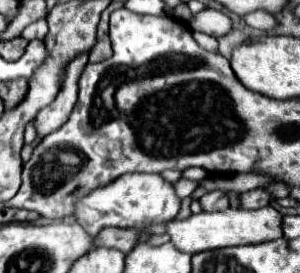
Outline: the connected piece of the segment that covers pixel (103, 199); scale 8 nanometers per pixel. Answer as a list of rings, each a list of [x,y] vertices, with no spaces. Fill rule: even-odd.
[[[126,174],[114,180],[106,188],[98,188],[78,204],[76,220],[78,224],[88,224],[88,234],[96,236],[106,226],[118,228],[148,228],[152,224],[164,224],[166,220],[176,218],[180,212],[180,198],[174,190],[174,184],[164,180],[160,174]]]

